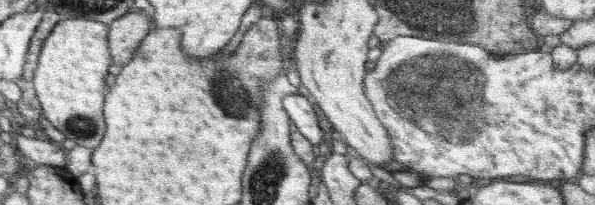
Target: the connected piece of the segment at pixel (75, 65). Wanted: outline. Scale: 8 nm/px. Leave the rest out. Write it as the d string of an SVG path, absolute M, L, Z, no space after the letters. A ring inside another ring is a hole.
M84 18L62 20L58 22L50 36L44 40L42 53L39 55L38 69L34 74L34 86L42 104L45 119L59 130L65 138L71 138L77 145L94 150L104 134L104 116L102 104L106 96L106 76L112 64L112 57L108 51L109 24L92 21Z

